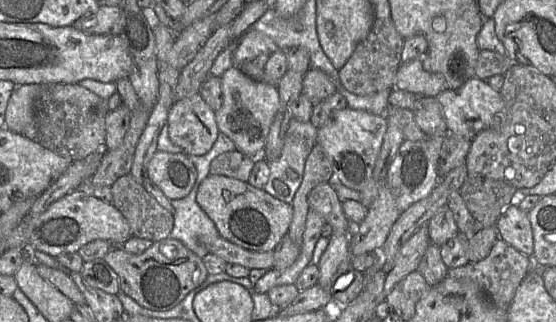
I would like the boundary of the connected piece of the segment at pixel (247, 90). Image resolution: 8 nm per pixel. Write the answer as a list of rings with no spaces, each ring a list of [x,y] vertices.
[[[238,67],[225,68],[220,75],[222,104],[215,111],[219,132],[236,145],[237,150],[252,159],[263,158],[267,135],[279,110],[280,99],[276,85],[256,81],[245,75]]]

